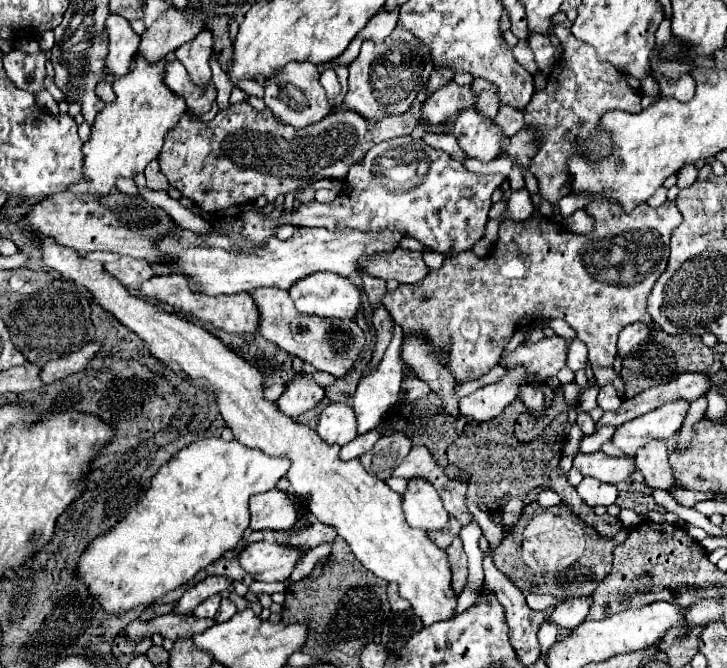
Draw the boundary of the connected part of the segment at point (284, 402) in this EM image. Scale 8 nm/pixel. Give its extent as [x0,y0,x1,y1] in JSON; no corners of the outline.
[276,378,324,416]

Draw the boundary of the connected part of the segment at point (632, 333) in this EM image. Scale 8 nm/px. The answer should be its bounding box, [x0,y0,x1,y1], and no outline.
[618,322,650,360]

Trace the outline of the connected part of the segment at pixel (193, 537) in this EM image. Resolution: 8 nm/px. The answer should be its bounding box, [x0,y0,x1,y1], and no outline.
[74,438,290,616]

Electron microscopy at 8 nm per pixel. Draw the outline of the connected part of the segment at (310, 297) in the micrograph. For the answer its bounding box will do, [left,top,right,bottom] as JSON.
[288,272,360,318]

